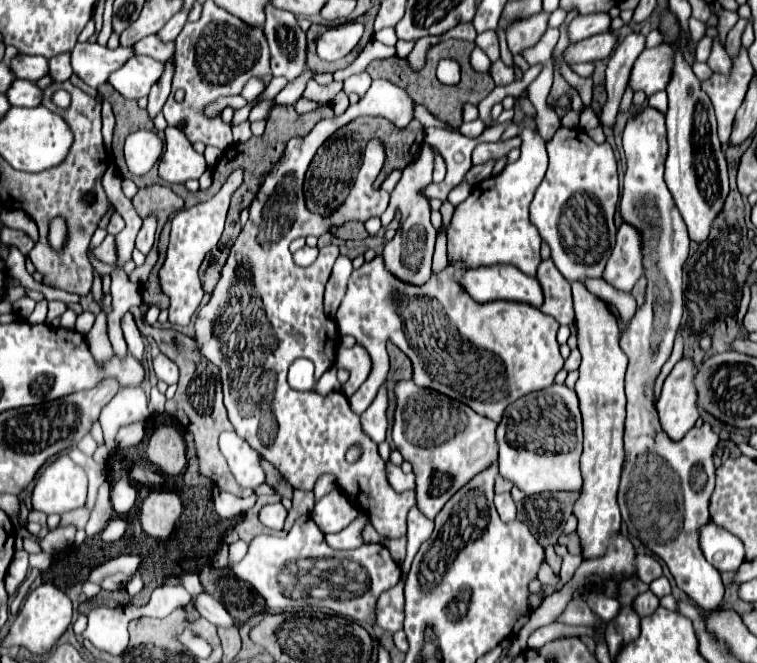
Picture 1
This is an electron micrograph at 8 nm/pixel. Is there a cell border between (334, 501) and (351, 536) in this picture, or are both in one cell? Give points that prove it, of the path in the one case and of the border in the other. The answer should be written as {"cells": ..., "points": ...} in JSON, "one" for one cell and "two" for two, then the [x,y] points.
{"cells":"two","points":[[326,535],[337,533],[341,530],[344,530],[357,516],[359,516],[359,514],[362,513]]}

